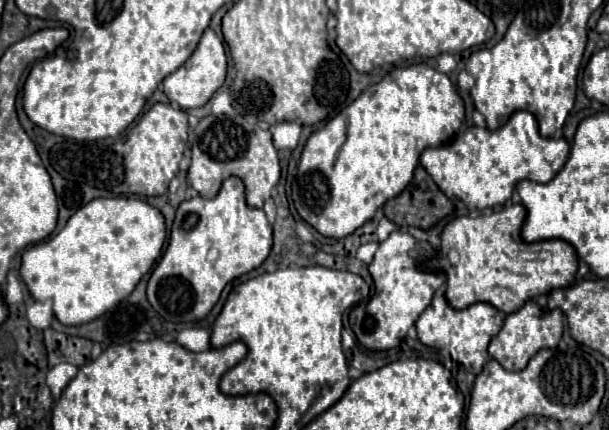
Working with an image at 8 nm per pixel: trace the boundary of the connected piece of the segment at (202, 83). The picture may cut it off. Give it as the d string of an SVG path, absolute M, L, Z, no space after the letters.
M208 28L202 34L202 40L198 42L198 48L194 50L194 54L176 72L172 72L164 80L164 94L170 98L170 102L178 104L184 110L188 110L188 108L200 108L224 84L224 80L226 80L226 66L228 66L228 60L226 60L224 44L214 34L214 30Z

